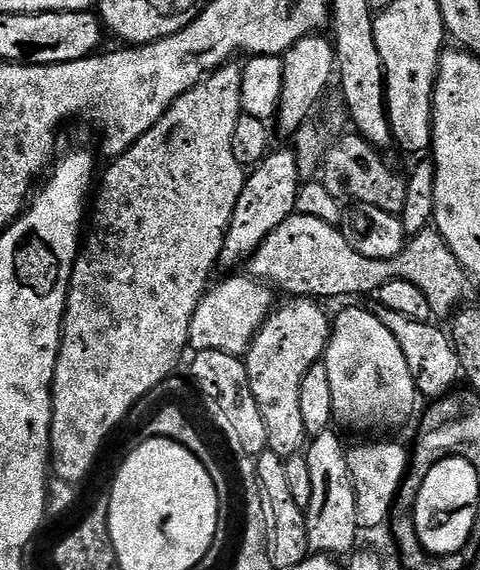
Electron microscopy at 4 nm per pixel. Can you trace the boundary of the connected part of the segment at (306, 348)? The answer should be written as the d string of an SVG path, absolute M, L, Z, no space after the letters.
M291 297L288 303L276 306L272 314L267 316L263 328L251 340L245 362L249 373L249 389L253 389L253 397L257 397L257 409L261 409L261 417L265 419L267 445L274 455L290 457L298 455L308 446L309 436L301 421L301 381L305 373L314 363L320 362L327 354L327 342L331 340L332 320L322 311L320 304L310 297Z

